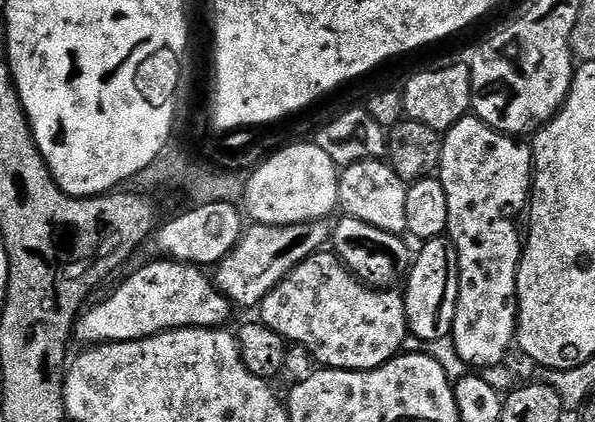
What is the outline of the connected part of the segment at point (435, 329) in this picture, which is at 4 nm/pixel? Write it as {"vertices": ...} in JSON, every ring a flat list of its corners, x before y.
{"vertices":[[442,237,426,239,411,266,407,290,402,291,407,313,407,328,423,342,439,342,455,326,455,305,458,300,458,268,454,253]]}

